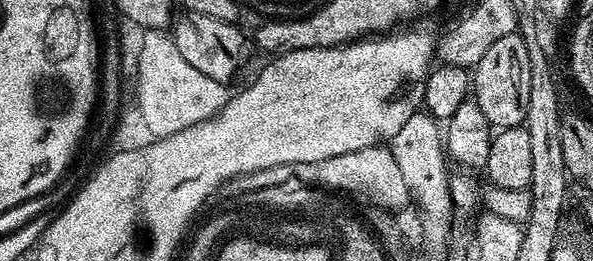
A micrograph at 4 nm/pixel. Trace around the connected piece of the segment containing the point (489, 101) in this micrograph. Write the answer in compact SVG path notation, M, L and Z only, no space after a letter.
M518 31L496 40L471 70L471 96L476 100L483 118L494 129L520 128L527 118L530 101L531 65L524 38Z

